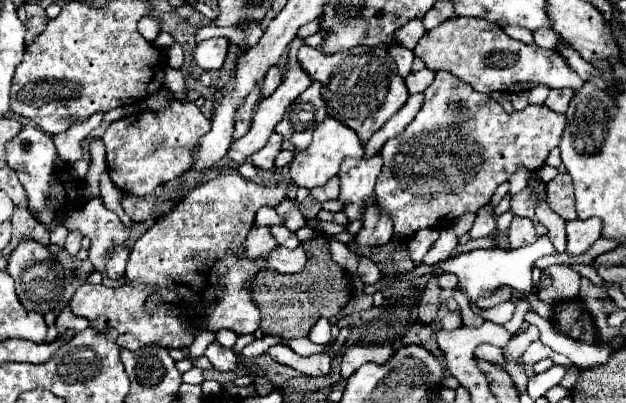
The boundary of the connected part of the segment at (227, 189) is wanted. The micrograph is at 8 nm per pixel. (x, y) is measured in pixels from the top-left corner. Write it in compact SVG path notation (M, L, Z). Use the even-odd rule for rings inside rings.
M232 173L202 183L190 191L170 215L156 221L134 243L124 273L126 285L106 289L104 285L84 283L70 301L72 311L88 319L90 327L98 333L116 329L116 343L130 351L138 351L146 345L188 349L198 329L212 333L230 329L236 335L254 333L260 327L260 311L250 295L256 273L262 269L298 273L306 263L302 247L276 247L268 255L252 261L246 257L244 241L254 227L256 211L260 207L278 207L288 195L288 185L282 175L278 175L278 181L278 187L266 187ZM154 293L162 305L154 311L146 311L144 305Z

